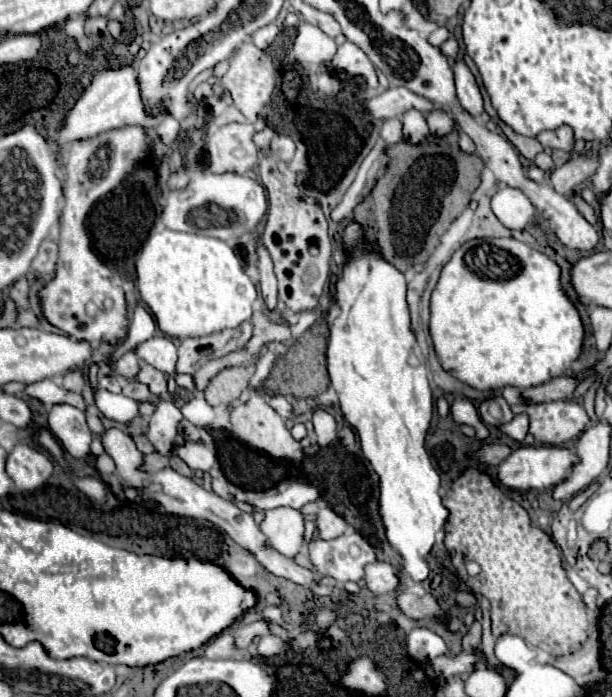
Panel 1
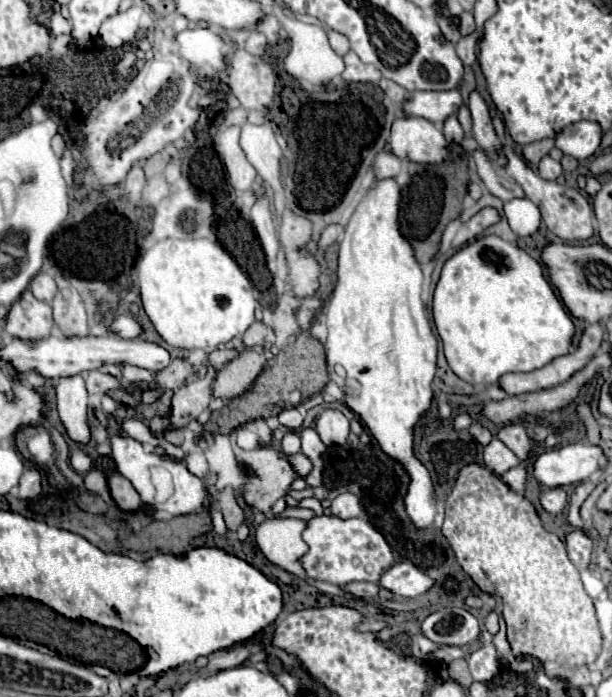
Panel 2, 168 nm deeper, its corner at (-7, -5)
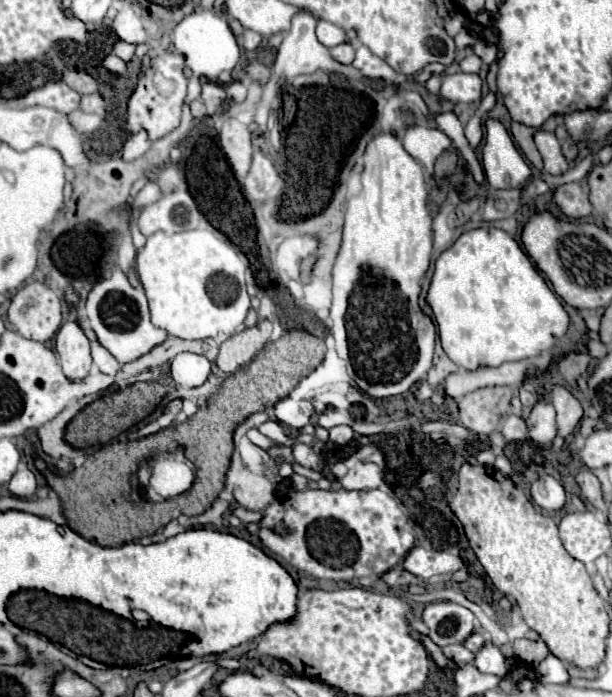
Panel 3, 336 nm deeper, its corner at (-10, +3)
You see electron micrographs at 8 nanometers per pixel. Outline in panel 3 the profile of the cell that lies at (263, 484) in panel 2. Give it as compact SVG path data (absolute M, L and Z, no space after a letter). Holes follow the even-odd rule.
M238 453L232 457L230 471L226 473L226 489L232 491L234 499L246 509L264 509L274 499L276 485L268 475L252 473Z

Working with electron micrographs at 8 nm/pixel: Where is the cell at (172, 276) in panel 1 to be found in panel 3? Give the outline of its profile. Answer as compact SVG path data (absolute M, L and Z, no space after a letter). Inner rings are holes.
M192 229L182 233L154 233L148 237L136 257L136 271L144 285L152 323L178 339L226 339L244 323L250 309L246 291L246 271L250 263L246 255L216 229Z

